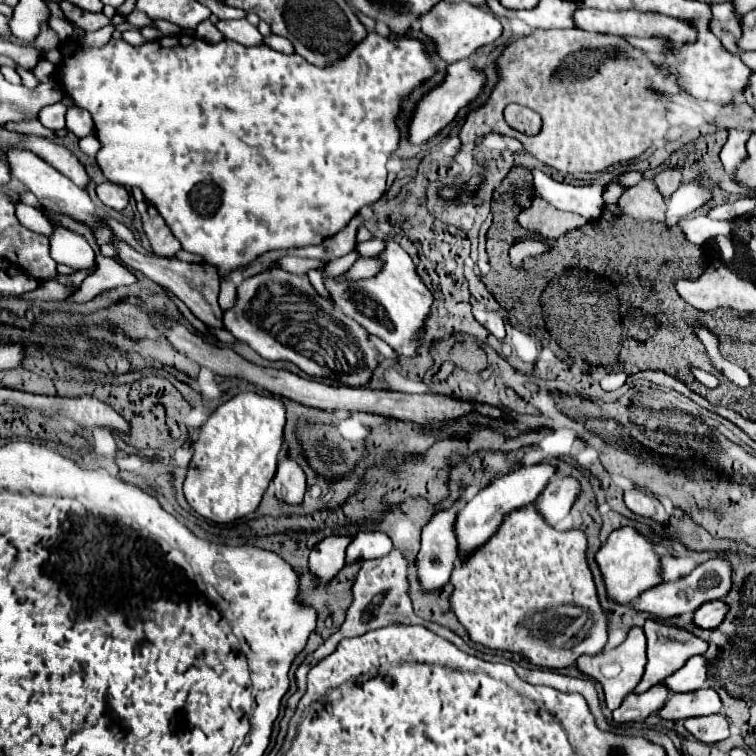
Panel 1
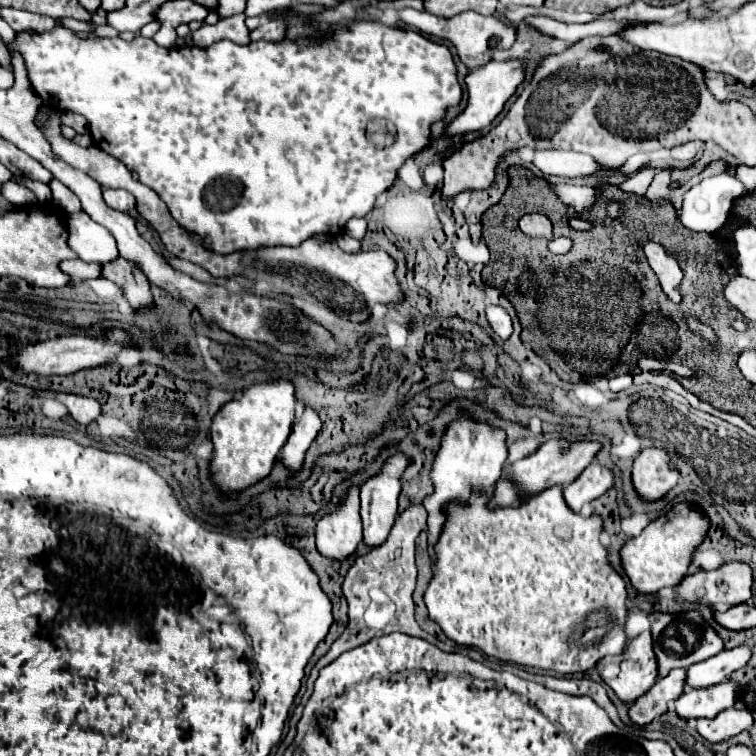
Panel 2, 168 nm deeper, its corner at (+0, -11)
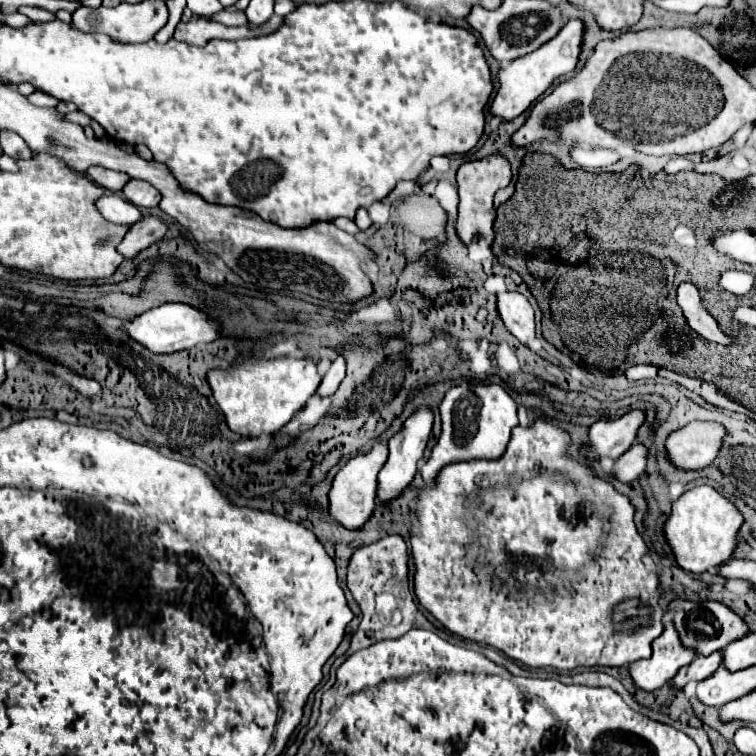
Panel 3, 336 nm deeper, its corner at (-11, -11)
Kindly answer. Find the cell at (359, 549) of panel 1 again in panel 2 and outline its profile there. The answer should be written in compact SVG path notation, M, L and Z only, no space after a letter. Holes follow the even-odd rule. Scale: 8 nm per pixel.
M394 453L392 457L388 457L382 465L382 471L364 481L364 485L360 487L360 501L362 501L362 523L364 523L364 543L370 547L376 547L376 543L384 543L384 537L388 537L388 529L392 527L396 513L398 513L398 495L402 491L402 473L408 467L408 455L404 453Z

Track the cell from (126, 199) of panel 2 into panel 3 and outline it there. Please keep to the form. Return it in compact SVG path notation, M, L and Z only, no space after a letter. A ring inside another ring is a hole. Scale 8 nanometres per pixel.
M131 179L131 181L121 189L121 193L123 193L123 197L125 197L129 203L133 203L133 205L137 205L137 207L145 207L145 209L153 209L153 207L157 207L159 201L161 201L159 191L157 191L155 187L151 187L147 181L135 181L135 179Z

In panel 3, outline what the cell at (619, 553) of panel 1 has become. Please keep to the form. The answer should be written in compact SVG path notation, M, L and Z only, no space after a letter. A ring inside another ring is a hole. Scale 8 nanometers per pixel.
M709 485L693 487L685 491L675 503L673 511L663 525L665 539L681 569L689 573L705 573L729 559L735 547L735 535L743 523L735 505Z

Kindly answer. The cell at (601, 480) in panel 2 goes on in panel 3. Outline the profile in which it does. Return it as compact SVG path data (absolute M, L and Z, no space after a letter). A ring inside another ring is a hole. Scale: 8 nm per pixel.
M633 445L627 449L611 467L609 475L615 481L621 483L631 483L635 481L645 469L645 447L643 445Z

